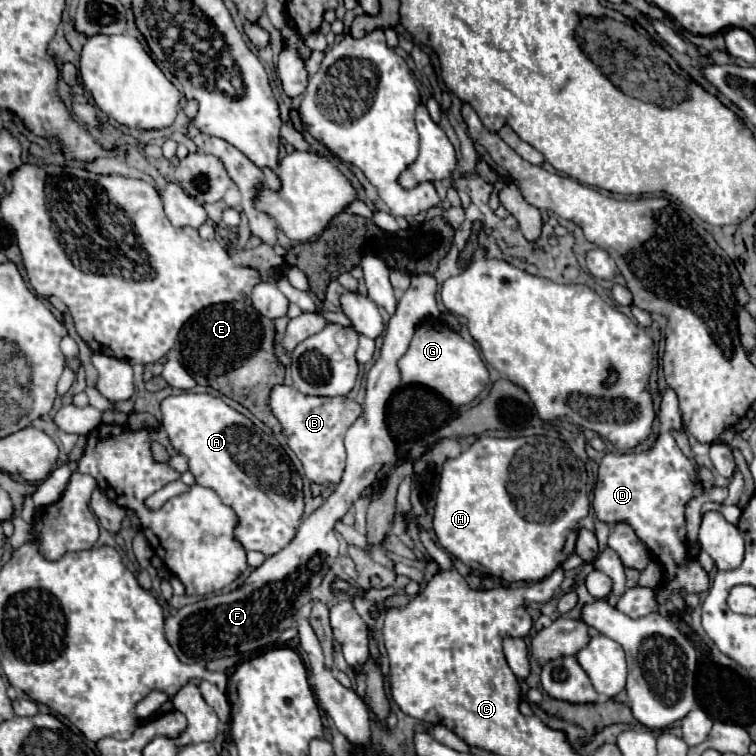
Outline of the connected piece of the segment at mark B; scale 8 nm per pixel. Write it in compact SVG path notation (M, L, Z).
M276 384L270 390L270 410L282 424L282 434L286 436L292 452L302 462L306 478L320 486L338 484L346 466L344 436L346 430L362 414L362 406L344 396L308 396L298 392L294 386Z

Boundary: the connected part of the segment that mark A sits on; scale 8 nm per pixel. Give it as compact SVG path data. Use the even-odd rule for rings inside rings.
M182 392L176 396L168 396L160 404L162 410L162 426L168 432L172 446L188 456L190 472L194 474L200 486L212 488L226 506L234 508L238 514L236 538L242 542L246 550L260 550L266 556L280 552L294 538L298 524L304 516L304 496L302 496L302 478L292 466L288 454L278 444L274 436L268 436L258 426L254 426L246 416L230 408L222 398L212 394L196 394Z

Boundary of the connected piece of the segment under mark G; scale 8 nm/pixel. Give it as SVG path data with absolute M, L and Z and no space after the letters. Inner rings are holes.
M434 324L418 326L410 342L408 352L398 360L398 368L404 384L422 384L440 392L452 406L462 406L472 402L488 384L488 370L474 348L460 334L442 324L438 330Z

